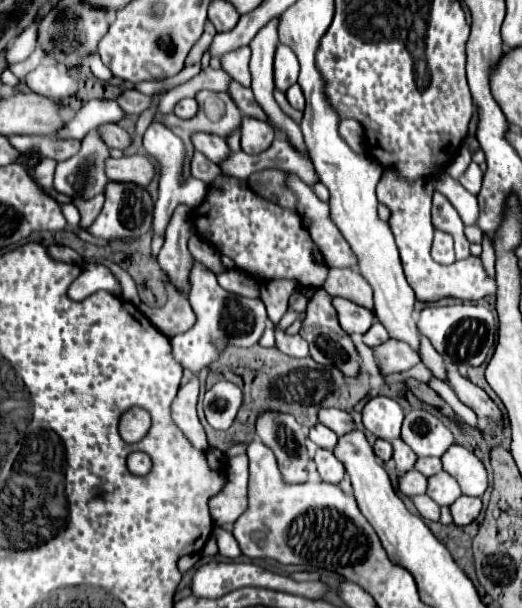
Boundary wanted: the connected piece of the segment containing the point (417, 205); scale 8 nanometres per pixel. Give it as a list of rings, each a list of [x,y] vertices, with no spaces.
[[[385,173],[377,185],[377,199],[385,207],[389,207],[389,227],[395,237],[403,271],[407,283],[415,291],[417,301],[435,303],[447,297],[461,301],[479,301],[487,295],[495,295],[495,281],[491,281],[481,265],[479,257],[469,257],[465,261],[457,261],[453,265],[439,265],[431,259],[431,241],[433,241],[433,223],[431,223],[431,197],[435,191],[433,179],[419,179],[417,183],[405,183],[393,173]]]

